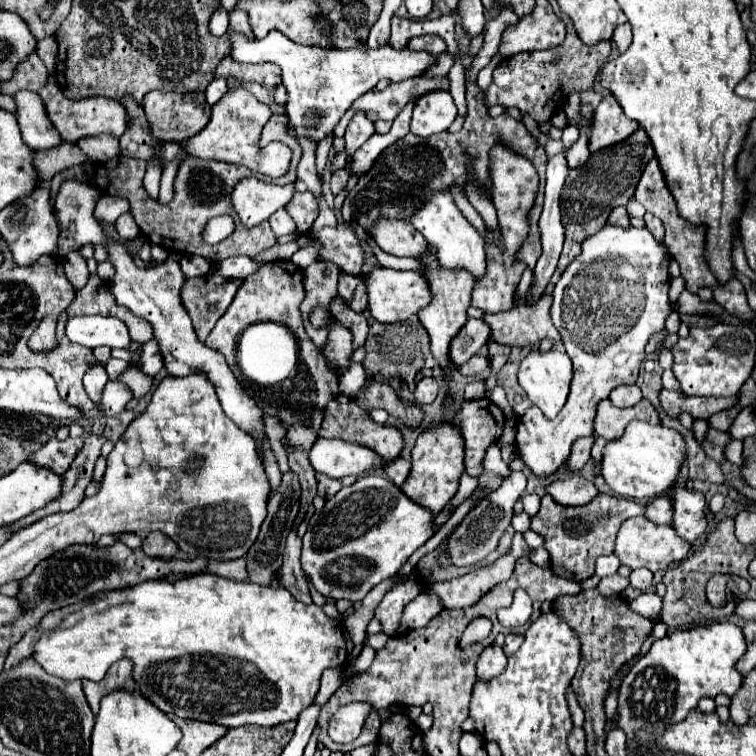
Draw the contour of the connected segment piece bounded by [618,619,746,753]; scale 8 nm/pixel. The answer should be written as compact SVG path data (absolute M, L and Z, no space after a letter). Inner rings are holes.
M726 619L690 629L676 629L670 631L670 635L656 639L650 651L632 665L622 681L618 725L628 737L628 751L636 751L632 739L634 731L646 729L664 733L668 725L686 719L686 715L698 707L702 697L714 699L718 693L726 693L728 697L734 695L742 683L742 675L734 665L744 655L744 649L746 643L742 629Z

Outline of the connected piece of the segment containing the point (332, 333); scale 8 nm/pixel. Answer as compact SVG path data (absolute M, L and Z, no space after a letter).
M338 321L328 323L328 345L324 349L328 361L338 365L338 371L344 373L350 365L352 355L352 333L342 327Z

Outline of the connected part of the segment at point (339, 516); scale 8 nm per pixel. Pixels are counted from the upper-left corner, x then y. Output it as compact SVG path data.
M382 475L358 477L354 485L342 487L334 495L334 499L326 501L324 507L310 517L308 531L302 537L302 557L300 557L302 571L314 585L314 589L324 597L330 597L334 601L346 599L350 603L358 603L380 581L394 577L400 571L400 567L408 561L408 557L432 537L432 523L434 515L424 507L414 505L386 477Z

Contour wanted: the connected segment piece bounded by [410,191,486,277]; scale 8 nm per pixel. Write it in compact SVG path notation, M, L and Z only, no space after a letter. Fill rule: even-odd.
M442 191L436 195L428 195L416 215L412 215L410 223L414 225L416 231L424 235L424 239L438 249L438 261L444 267L456 269L464 267L468 269L474 277L482 277L486 271L486 253L484 253L484 239L482 235L464 219L460 209L456 207L450 191Z

